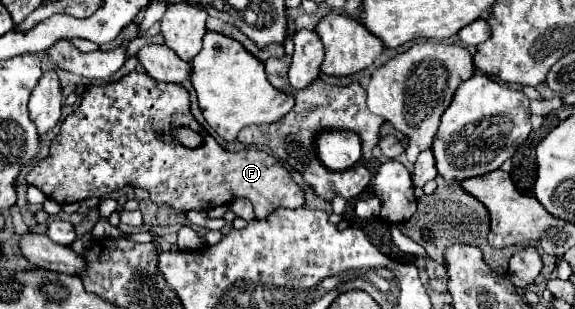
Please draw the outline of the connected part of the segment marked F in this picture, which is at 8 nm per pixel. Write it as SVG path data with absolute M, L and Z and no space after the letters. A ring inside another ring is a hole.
M131 72L131 74L127 74L125 78L121 78L121 80L117 80L117 82L109 82L109 84L105 84L105 86L89 86L89 88L85 90L83 98L81 98L81 104L61 122L61 132L51 140L51 148L49 148L49 150L51 150L49 158L43 158L41 162L37 162L37 164L33 166L33 170L27 174L27 184L37 186L47 198L53 198L53 200L59 202L59 204L81 202L81 200L85 200L85 198L105 198L107 194L115 192L117 188L123 188L125 184L133 184L133 186L137 186L137 188L145 188L145 190L151 194L151 202L155 202L155 204L167 204L167 206L171 206L171 208L175 208L175 210L181 210L181 212L187 212L187 210L211 210L211 208L215 208L215 206L229 204L229 202L231 202L233 198L237 198L237 196L243 196L243 198L249 198L249 200L251 200L257 218L267 218L275 208L281 208L281 206L283 206L283 208L301 208L303 202L305 202L301 188L295 184L295 180L291 178L291 174L279 164L279 160L277 160L275 156L271 156L269 152L263 152L263 150L259 150L259 148L247 148L247 150L241 150L241 152L229 152L229 150L221 148L221 146L215 142L215 138L209 136L209 134L197 124L197 120L193 118L193 114L191 114L191 110L189 110L189 92L187 92L181 84L155 82L155 80L149 78L147 74L139 74L139 72ZM179 126L187 126L187 128L199 132L201 138L203 138L203 142L201 142L197 148L185 148L185 146L181 146L181 144L171 136L171 130L173 130L173 128L179 128Z

